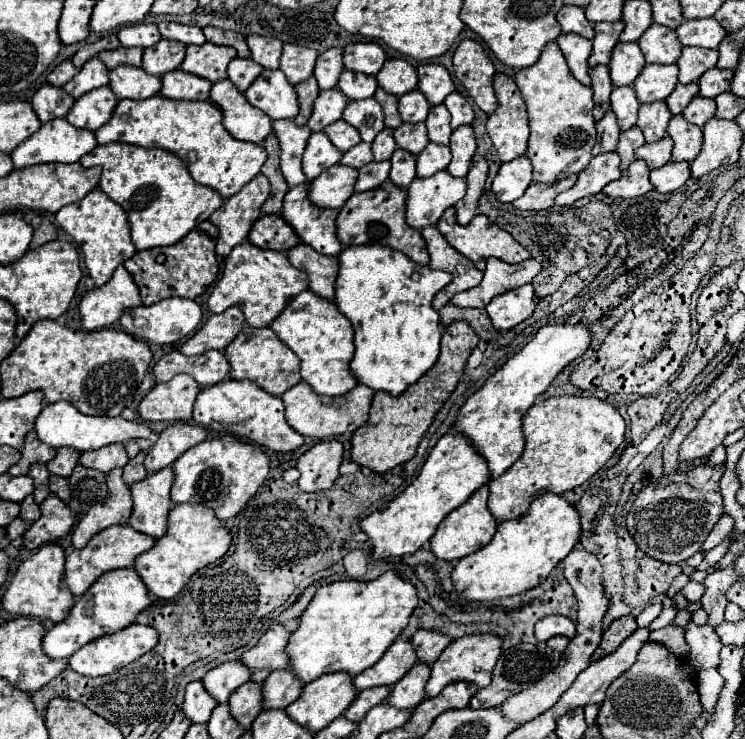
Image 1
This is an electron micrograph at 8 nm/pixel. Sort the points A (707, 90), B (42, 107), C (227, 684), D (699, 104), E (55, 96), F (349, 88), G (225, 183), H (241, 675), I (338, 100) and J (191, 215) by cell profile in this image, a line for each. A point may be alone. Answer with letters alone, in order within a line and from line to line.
A
B E
C H
D
F
G
I
J

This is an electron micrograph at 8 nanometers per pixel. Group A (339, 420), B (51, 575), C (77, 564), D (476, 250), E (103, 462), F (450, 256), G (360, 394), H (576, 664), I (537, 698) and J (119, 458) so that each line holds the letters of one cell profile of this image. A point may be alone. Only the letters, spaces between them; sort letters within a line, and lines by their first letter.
A G
B
C
D
E J
F
H I

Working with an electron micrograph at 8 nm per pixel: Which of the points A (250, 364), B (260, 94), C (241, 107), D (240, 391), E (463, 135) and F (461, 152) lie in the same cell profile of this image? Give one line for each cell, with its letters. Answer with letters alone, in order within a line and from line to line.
A
B
C
D
E F

